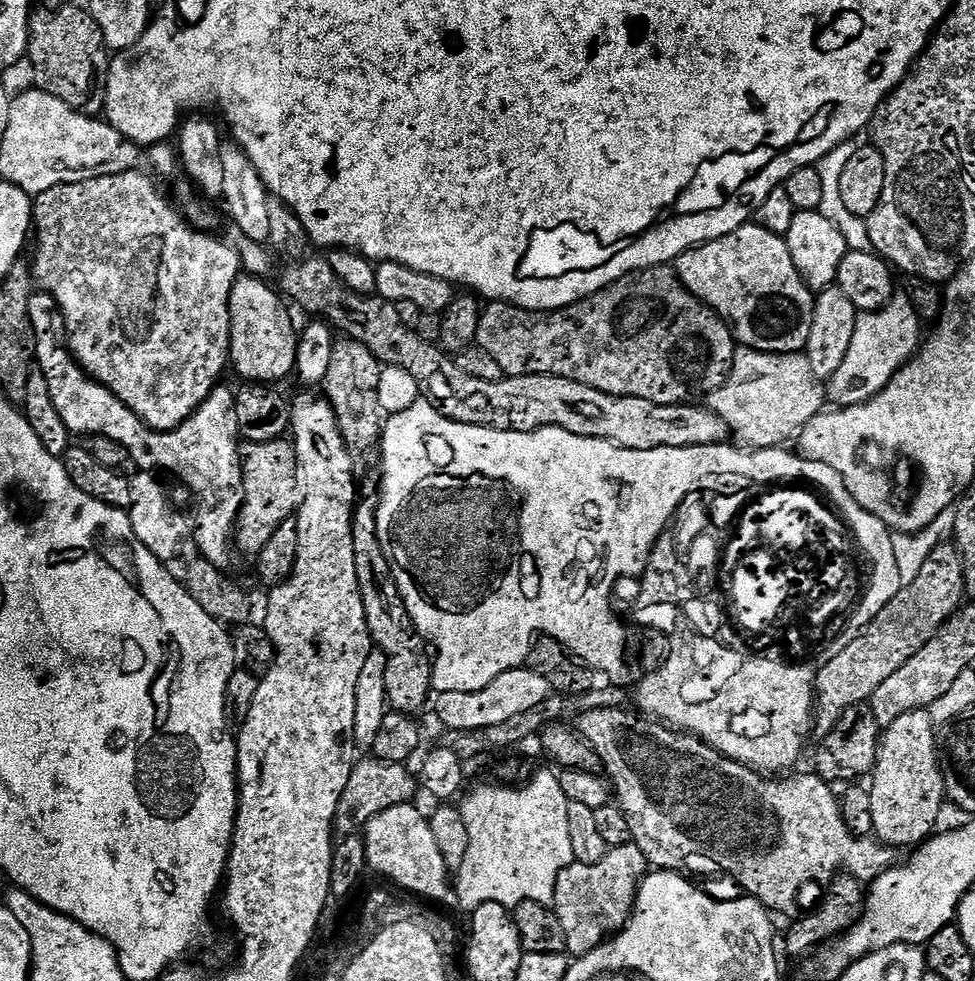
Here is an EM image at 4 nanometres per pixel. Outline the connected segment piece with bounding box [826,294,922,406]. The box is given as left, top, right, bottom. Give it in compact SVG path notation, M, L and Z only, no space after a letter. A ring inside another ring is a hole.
M903 294L893 296L885 308L857 315L850 350L846 350L842 366L838 366L838 370L834 370L834 374L826 381L827 399L831 403L833 400L833 405L847 406L864 404L877 396L894 374L916 355L922 344L920 328L922 321L916 317L914 306L910 306Z

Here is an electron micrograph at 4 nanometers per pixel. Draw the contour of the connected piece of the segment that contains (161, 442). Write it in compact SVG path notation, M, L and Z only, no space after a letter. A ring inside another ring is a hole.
M40 290L32 296L30 316L36 335L35 367L46 378L46 384L50 386L50 398L54 398L54 406L73 437L110 438L125 448L133 465L140 464L136 466L144 470L169 468L188 488L196 484L196 460L192 457L196 452L196 444L209 443L211 452L218 456L226 453L229 448L230 460L218 461L216 472L228 480L243 483L242 440L238 435L236 392L233 389L213 387L211 394L196 407L196 413L189 420L182 422L179 428L174 428L171 432L158 432L139 420L112 391L103 388L77 364L68 346L64 313L60 311L56 299L49 292Z

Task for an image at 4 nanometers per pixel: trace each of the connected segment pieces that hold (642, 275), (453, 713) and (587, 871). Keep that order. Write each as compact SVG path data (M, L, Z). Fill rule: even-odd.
M672 266L631 272L577 304L554 312L531 312L513 304L489 303L480 313L475 343L494 357L505 376L542 374L570 378L606 394L646 398L659 404L686 404L695 401L695 396L703 397L709 390L721 388L738 347L728 323L688 291Z
M527 666L511 668L506 670L506 674L498 674L498 678L494 678L494 682L482 690L439 693L435 697L436 716L444 723L443 727L450 731L477 730L507 722L511 717L540 705L552 693L552 685L534 669Z
M633 843L609 848L598 862L582 864L573 862L554 886L554 909L562 931L566 934L566 952L569 957L579 958L590 954L599 944L616 935L628 925L632 907L636 905L636 892L644 880L650 865L648 859Z

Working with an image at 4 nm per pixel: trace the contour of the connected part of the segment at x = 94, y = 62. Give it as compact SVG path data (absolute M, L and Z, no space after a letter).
M87 7L40 10L28 21L27 63L32 63L35 87L62 98L66 106L84 116L99 117L104 111L108 85L110 50L104 44L102 30Z

